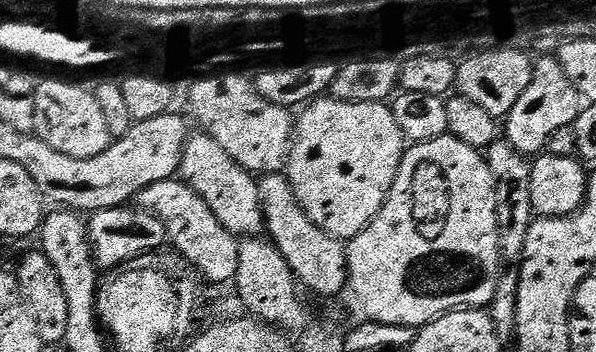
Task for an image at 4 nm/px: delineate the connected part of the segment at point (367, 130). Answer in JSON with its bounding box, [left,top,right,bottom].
[285,96,405,238]

